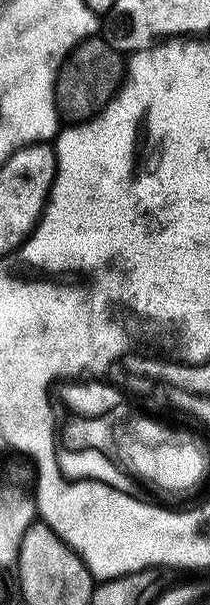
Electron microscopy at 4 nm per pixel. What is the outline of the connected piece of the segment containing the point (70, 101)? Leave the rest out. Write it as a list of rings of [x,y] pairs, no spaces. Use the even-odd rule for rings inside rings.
[[[90,37],[83,40],[71,51],[61,68],[57,70],[57,84],[53,87],[53,97],[57,101],[57,110],[73,123],[83,123],[92,119],[108,105],[113,96],[121,90],[125,82],[127,59],[112,42],[102,37]]]

